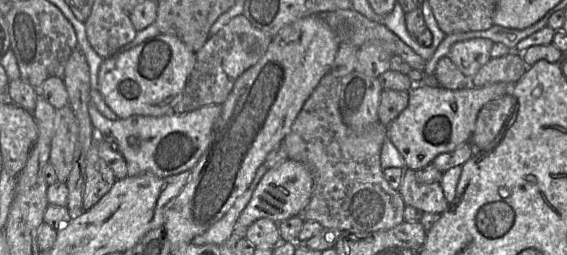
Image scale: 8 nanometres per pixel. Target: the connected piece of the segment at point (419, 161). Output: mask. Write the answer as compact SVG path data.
M497 82L483 87L473 87L469 83L462 89L449 90L443 87L430 87L416 83L408 91L407 107L387 126L387 138L393 143L403 157L406 168L414 171L422 169L440 154L453 151L463 143L469 142L475 128L476 118L480 109L490 100L505 94L511 94L515 83Z

